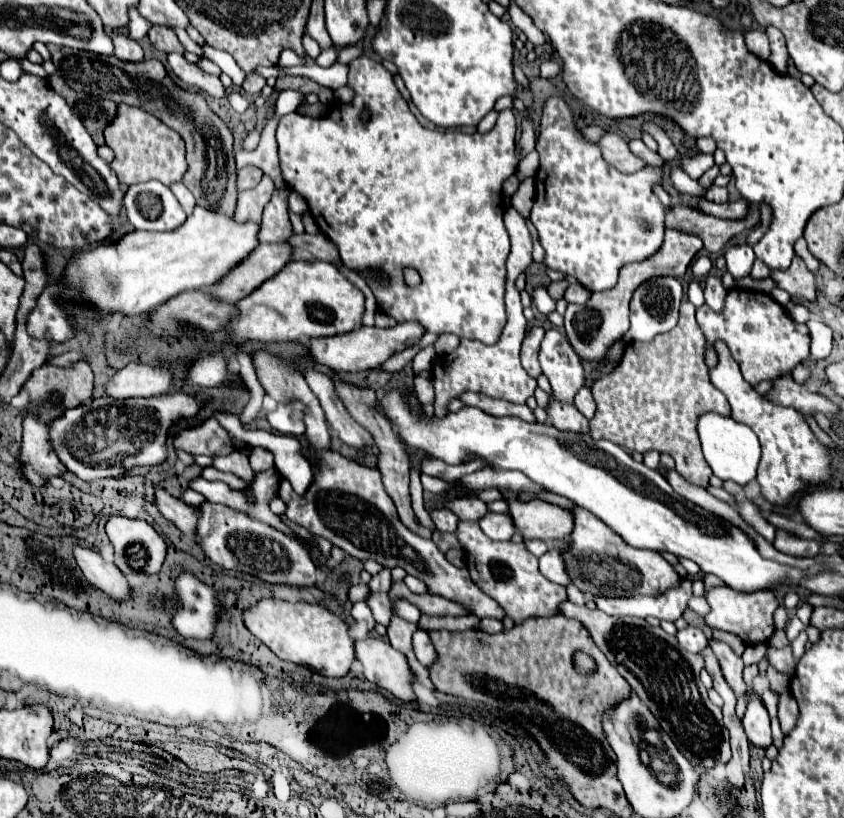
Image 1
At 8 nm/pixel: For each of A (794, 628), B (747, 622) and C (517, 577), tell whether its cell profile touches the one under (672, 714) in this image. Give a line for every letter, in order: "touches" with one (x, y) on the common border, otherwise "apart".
A: apart
B: apart
C: touches (561, 605)

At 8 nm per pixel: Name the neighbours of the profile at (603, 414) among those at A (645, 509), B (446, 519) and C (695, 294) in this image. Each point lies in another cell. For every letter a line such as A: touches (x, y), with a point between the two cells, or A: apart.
A: touches (611, 442)
B: apart
C: touches (691, 302)

